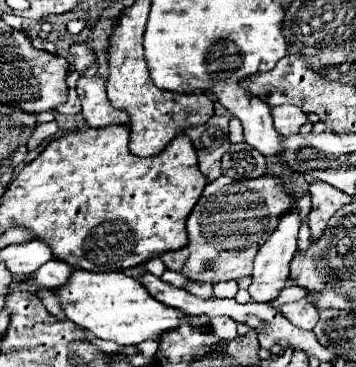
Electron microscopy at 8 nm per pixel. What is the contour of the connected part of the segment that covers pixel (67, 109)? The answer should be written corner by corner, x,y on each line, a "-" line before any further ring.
71,88
71,90
69,90
69,100
67,100
65,104
59,104
55,110
57,110
57,112
65,112
65,114
69,114
69,116
79,114
79,112
81,112
81,108
79,108
79,98
77,98
77,92

